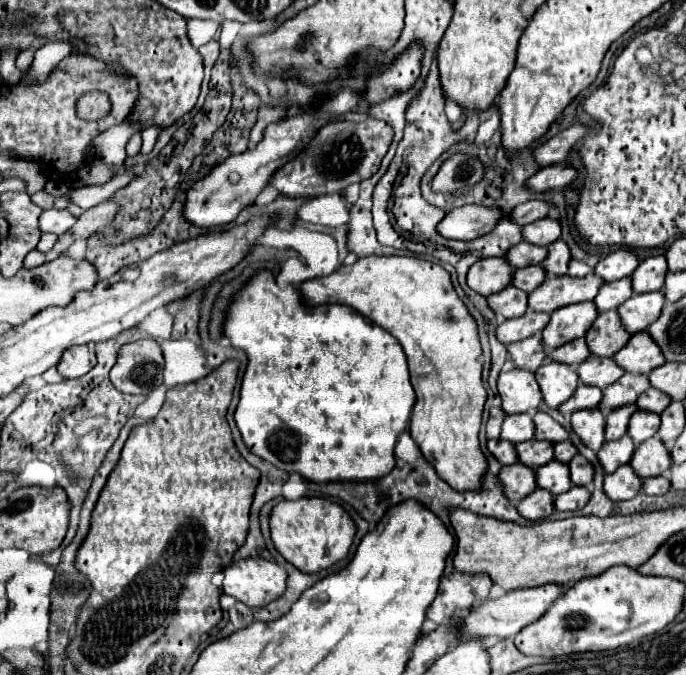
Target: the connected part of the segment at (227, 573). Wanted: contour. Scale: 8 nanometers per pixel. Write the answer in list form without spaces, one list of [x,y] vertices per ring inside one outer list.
[[[246,558],[240,562],[234,562],[224,570],[224,584],[222,584],[224,594],[230,594],[238,602],[246,604],[248,608],[264,608],[266,604],[278,600],[284,590],[286,590],[286,572],[264,558]]]

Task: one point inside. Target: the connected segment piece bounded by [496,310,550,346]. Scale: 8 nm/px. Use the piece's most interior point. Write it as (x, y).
(509, 331)

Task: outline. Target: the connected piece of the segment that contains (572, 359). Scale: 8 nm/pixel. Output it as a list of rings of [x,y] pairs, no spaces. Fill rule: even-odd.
[[[584,338],[572,340],[560,348],[554,348],[552,352],[548,352],[548,360],[560,362],[560,364],[568,364],[568,366],[578,366],[580,362],[584,362],[590,356],[590,350],[586,346]]]

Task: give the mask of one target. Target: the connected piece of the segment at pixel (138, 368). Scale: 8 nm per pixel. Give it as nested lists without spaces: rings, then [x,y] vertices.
[[[136,340],[136,342],[128,342],[120,348],[118,360],[116,360],[114,368],[110,370],[110,380],[120,392],[144,394],[152,386],[162,384],[162,368],[164,368],[164,358],[162,358],[162,350],[160,350],[158,342],[156,340]]]

